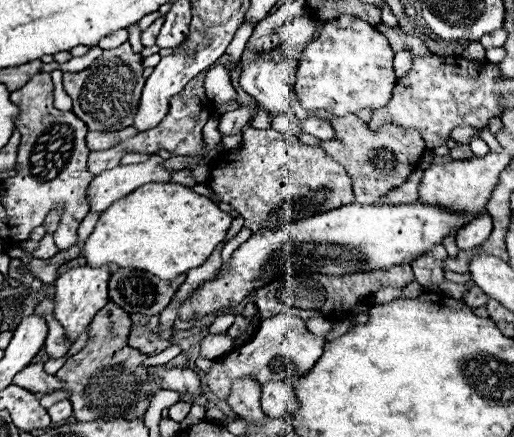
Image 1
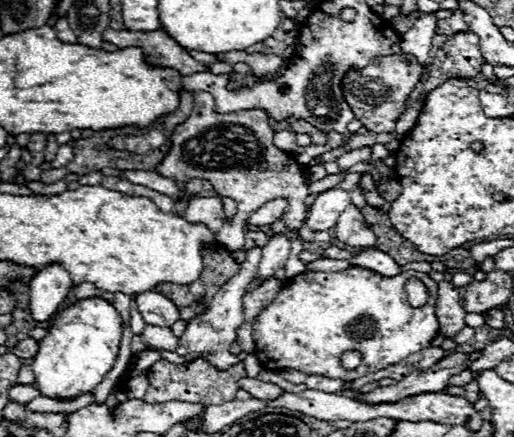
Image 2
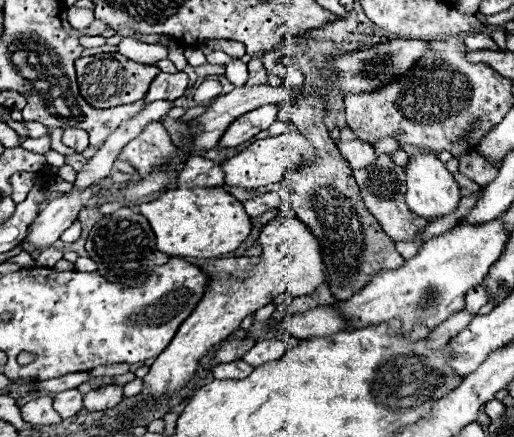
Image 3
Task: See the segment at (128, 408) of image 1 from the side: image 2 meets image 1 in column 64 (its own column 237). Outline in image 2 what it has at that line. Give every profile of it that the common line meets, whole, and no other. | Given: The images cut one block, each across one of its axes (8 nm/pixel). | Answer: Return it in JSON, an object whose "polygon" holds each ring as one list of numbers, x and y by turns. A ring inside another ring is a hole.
{"polygon":[[198,358,194,362,186,364,170,364,168,360,158,360,148,368,148,382,150,390,146,392,144,402,148,404,162,404,170,400,180,400,180,402,192,402,192,404,222,404,222,402,232,402,238,392,238,380,246,376,244,364,238,362,230,370,218,370,210,366,204,358]]}

